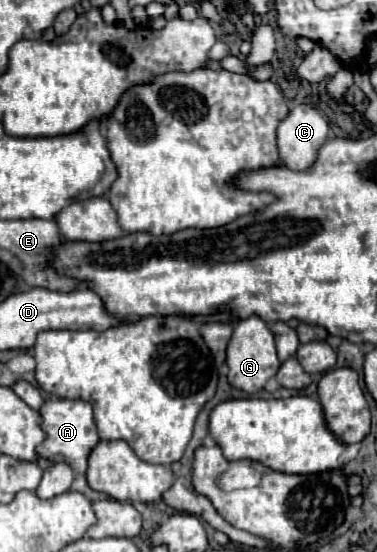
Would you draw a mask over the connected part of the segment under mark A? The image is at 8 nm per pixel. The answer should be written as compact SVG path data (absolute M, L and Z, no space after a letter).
M49 398L39 408L39 414L41 414L41 428L45 432L45 440L37 446L37 454L51 462L65 462L65 464L73 466L75 472L85 472L87 454L99 442L91 404L85 400Z

